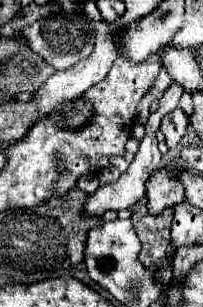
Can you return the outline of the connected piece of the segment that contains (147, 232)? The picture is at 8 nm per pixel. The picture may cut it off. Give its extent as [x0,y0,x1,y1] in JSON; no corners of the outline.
[131,198,173,272]

